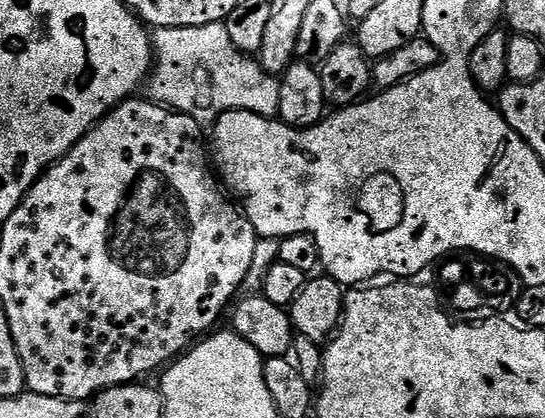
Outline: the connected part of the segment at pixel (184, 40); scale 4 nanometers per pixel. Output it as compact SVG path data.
M224 23L155 30L154 64L150 70L151 100L201 123L215 122L216 118L232 109L245 109L269 119L275 118L278 114L280 82L260 66L259 60L252 58L251 61L243 52L245 50L230 39L230 31Z

